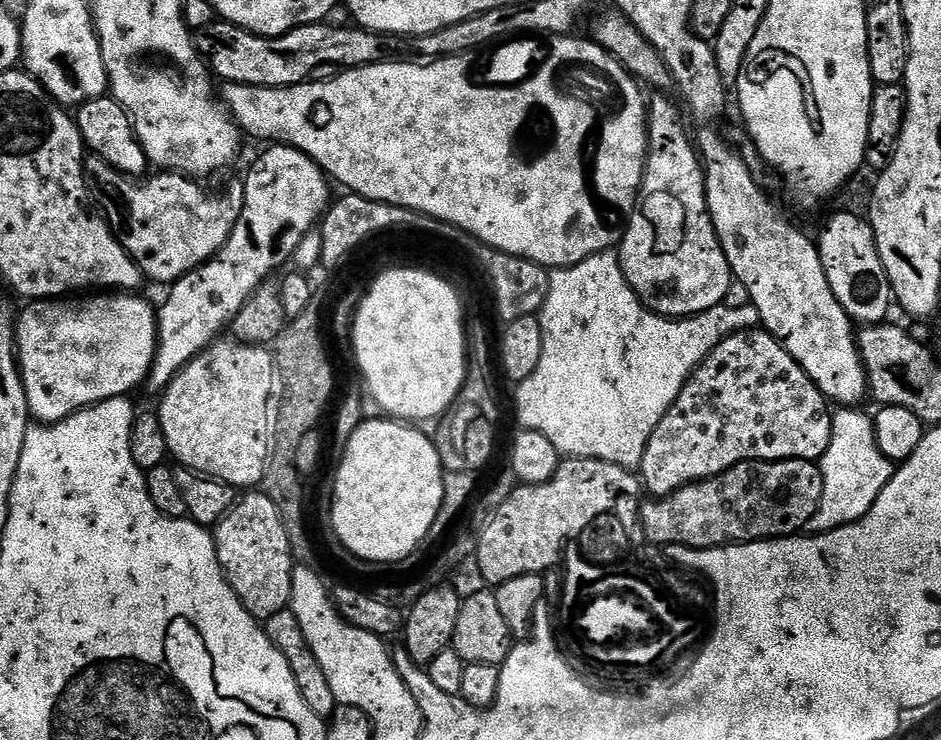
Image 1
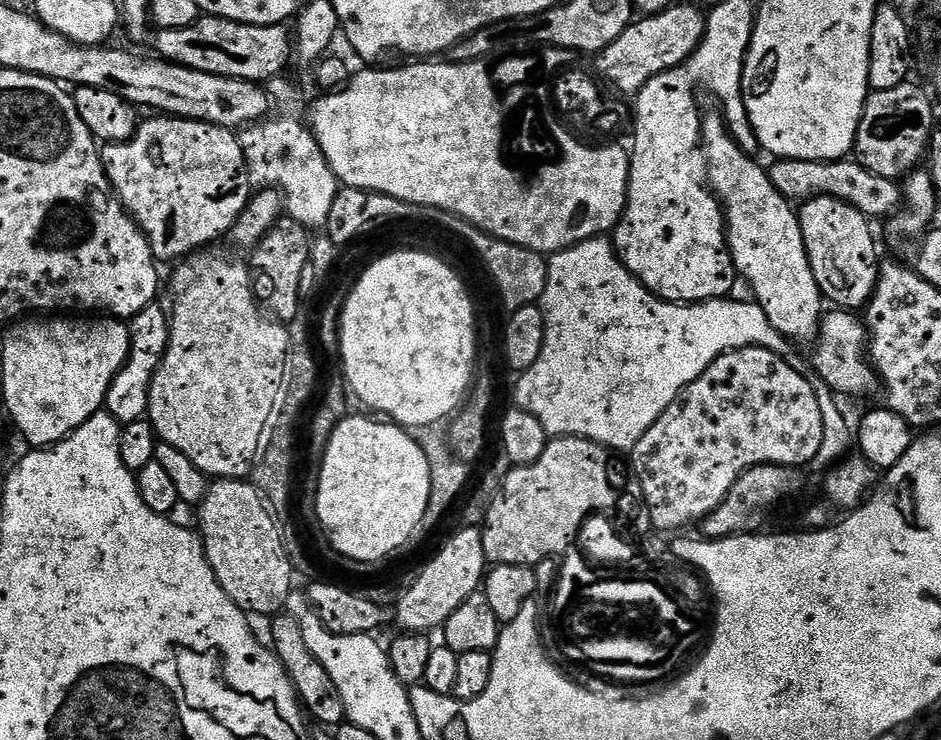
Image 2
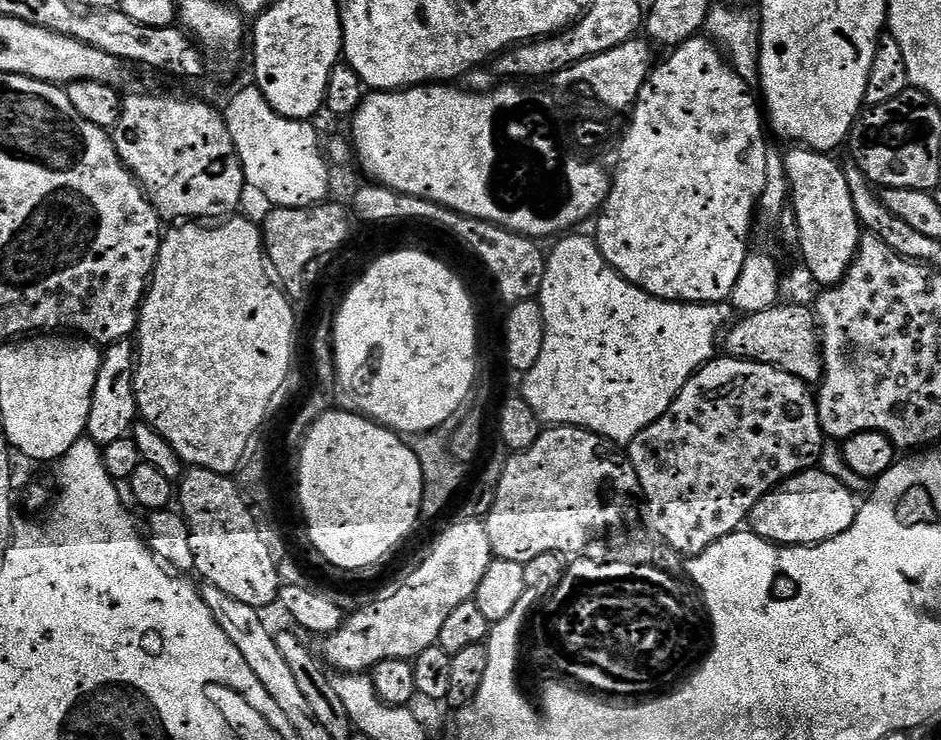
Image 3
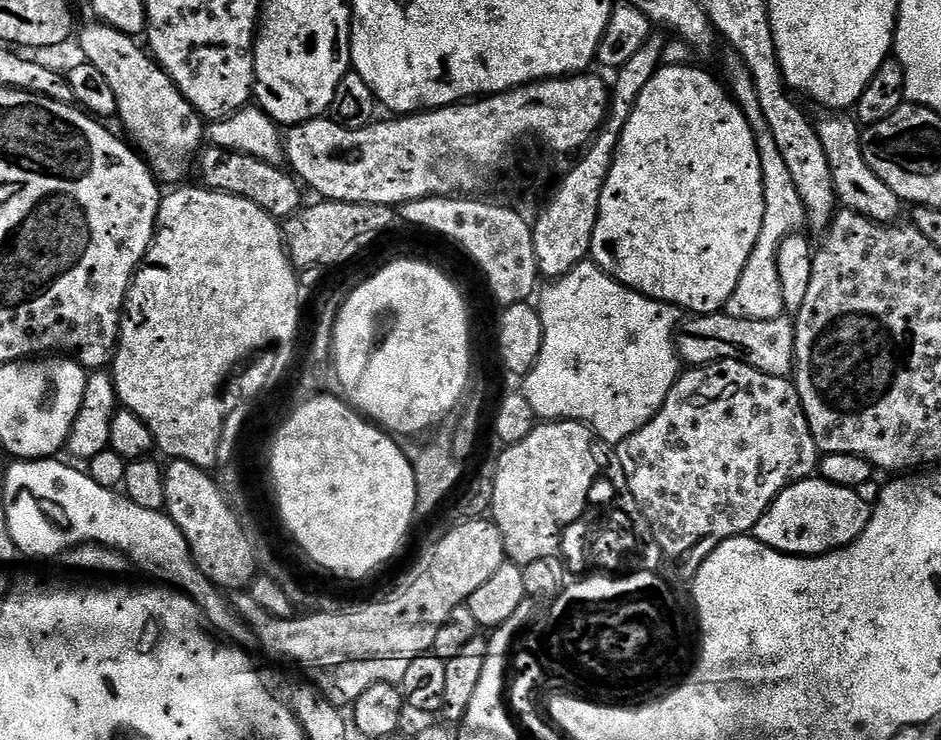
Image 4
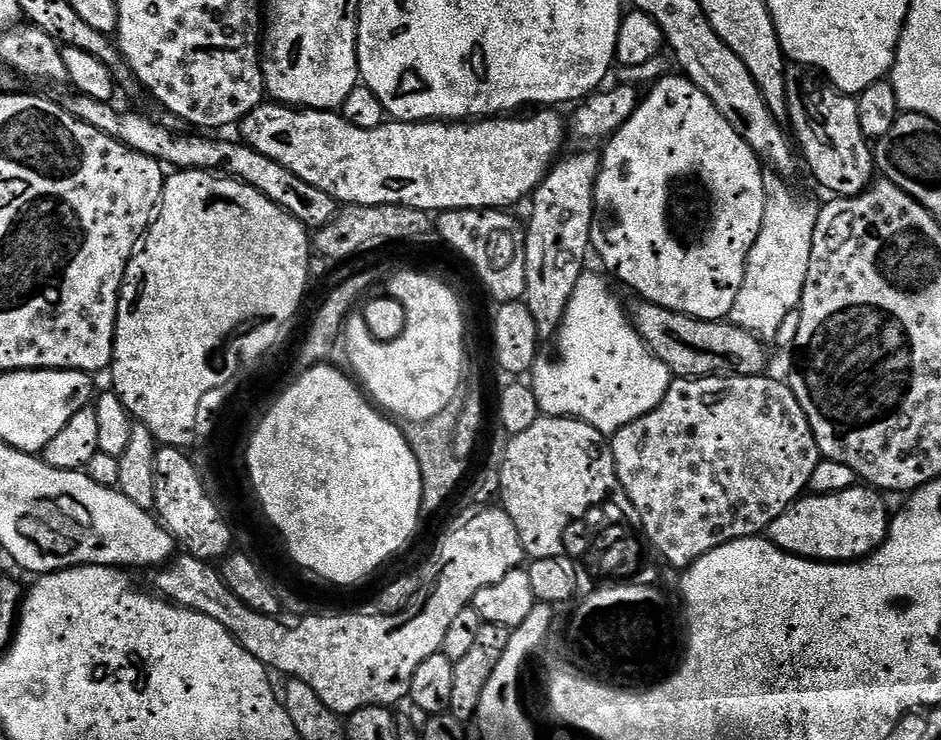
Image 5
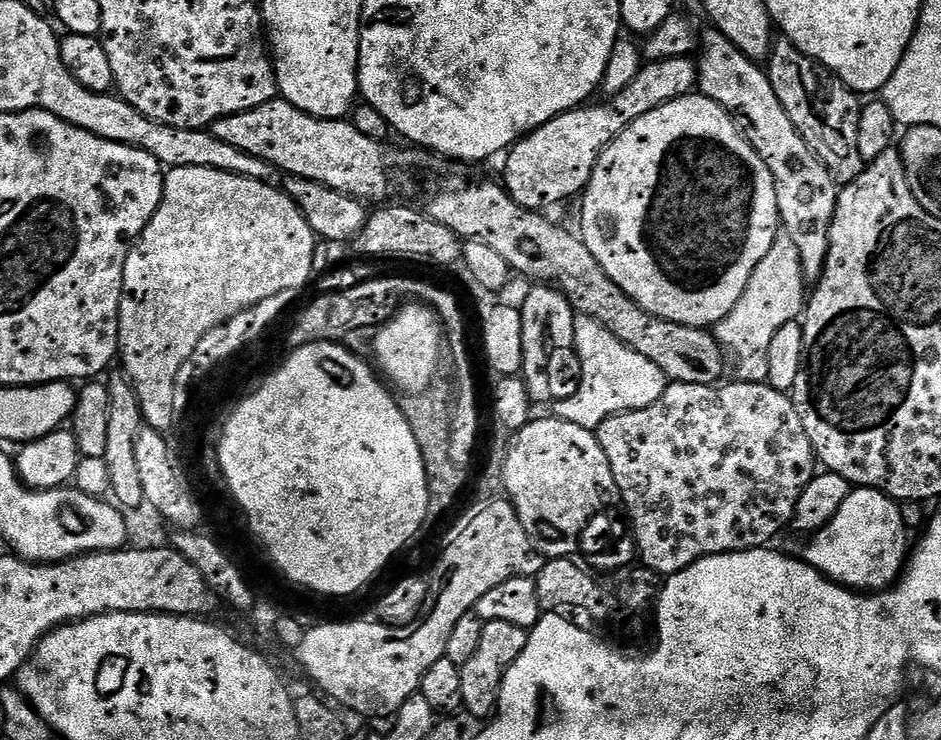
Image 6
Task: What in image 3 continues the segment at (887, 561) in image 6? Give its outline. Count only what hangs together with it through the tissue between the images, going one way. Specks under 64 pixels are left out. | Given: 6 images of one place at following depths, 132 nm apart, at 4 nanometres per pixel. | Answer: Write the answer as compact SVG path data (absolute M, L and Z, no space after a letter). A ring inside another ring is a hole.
M813 466L806 472L799 472L797 476L789 476L780 484L777 484L771 492L768 492L756 503L750 517L751 531L763 540L781 546L811 546L821 544L827 540L833 540L838 534L850 530L854 526L858 511L858 499L836 476L828 472L819 472L819 467Z

